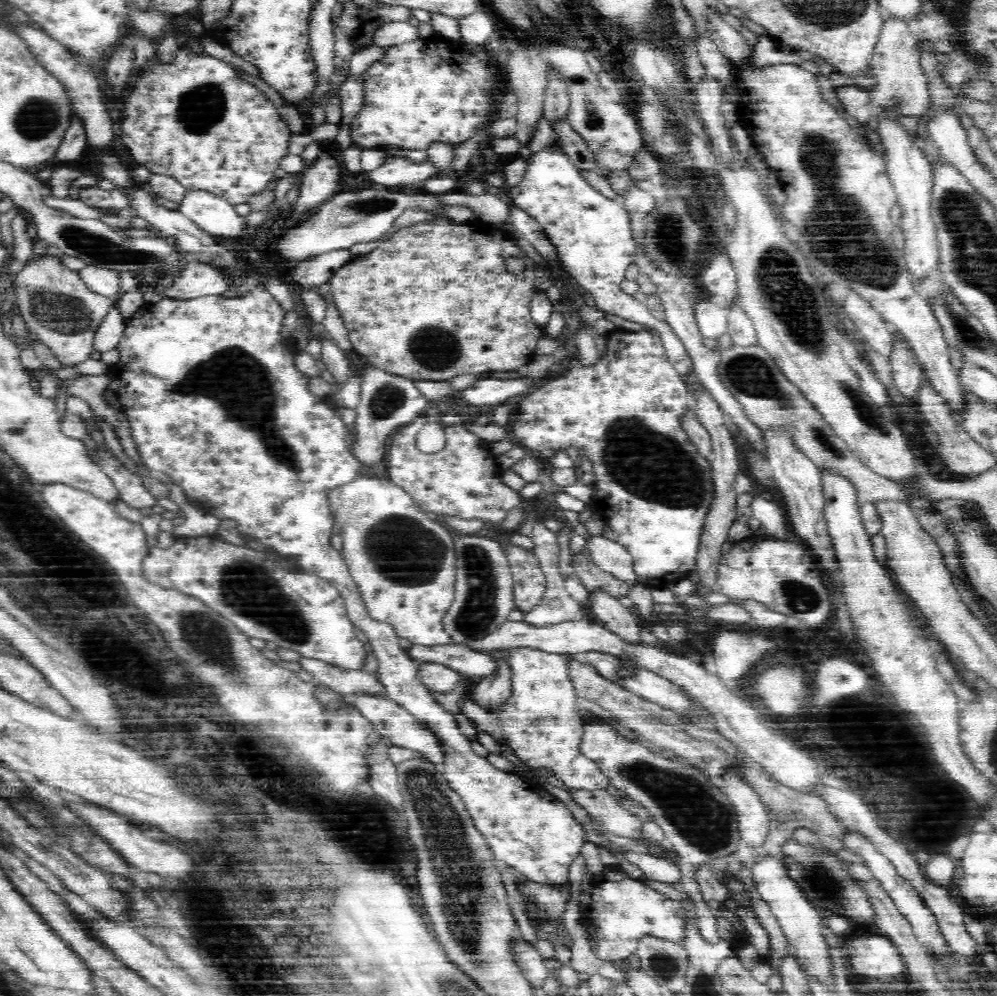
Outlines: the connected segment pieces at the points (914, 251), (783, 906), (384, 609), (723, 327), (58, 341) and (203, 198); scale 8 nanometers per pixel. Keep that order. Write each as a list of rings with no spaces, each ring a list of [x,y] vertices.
[[[892,119],[876,123],[881,134],[882,145],[889,152],[890,178],[897,191],[898,203],[901,208],[900,225],[903,231],[903,255],[911,280],[914,284],[934,278],[941,265],[941,246],[937,237],[937,223],[933,219],[934,188],[936,188],[933,168],[924,154],[914,145],[908,130],[901,128]]]
[[[762,854],[760,858],[754,860],[754,864],[750,868],[753,881],[762,900],[769,904],[770,910],[780,923],[780,927],[783,928],[783,932],[796,945],[797,950],[799,950],[797,956],[801,956],[807,962],[809,972],[821,975],[821,978],[833,978],[834,966],[828,952],[828,943],[821,932],[824,928],[822,926],[824,918],[820,918],[820,914],[816,912],[812,902],[808,902],[800,885],[793,878],[790,878],[789,872],[784,867],[782,855]]]
[[[360,470],[358,474],[354,474],[354,478],[350,482],[342,482],[340,486],[335,486],[329,492],[329,504],[332,508],[335,520],[341,525],[341,536],[343,538],[343,546],[341,549],[342,556],[345,558],[346,564],[350,567],[354,580],[357,582],[358,588],[361,590],[362,596],[366,600],[366,606],[370,608],[370,615],[374,618],[389,623],[396,629],[398,637],[408,639],[411,643],[422,645],[436,645],[451,643],[450,636],[444,631],[443,619],[450,606],[455,599],[455,582],[457,579],[457,560],[454,558],[454,544],[450,538],[450,532],[438,524],[433,514],[429,511],[422,510],[418,506],[412,496],[408,494],[398,483],[394,483],[390,478],[378,476],[374,471]]]
[[[710,299],[697,301],[692,310],[700,332],[708,338],[717,339],[728,330],[729,309],[725,305],[714,304]]]
[[[49,248],[44,256],[33,254],[26,264],[16,264],[10,296],[16,300],[32,334],[54,352],[58,362],[74,366],[90,360],[94,352],[94,334],[114,303],[86,286],[79,272],[64,266],[62,257],[63,254],[58,256]]]
[[[204,190],[189,191],[178,209],[212,235],[238,237],[247,228],[246,217],[240,216],[234,205]]]

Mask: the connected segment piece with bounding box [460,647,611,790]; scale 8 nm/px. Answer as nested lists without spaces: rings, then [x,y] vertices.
[[[510,648],[506,661],[512,665],[510,698],[496,707],[486,707],[467,693],[461,700],[461,710],[477,728],[490,734],[514,751],[518,759],[530,768],[546,768],[570,789],[606,790],[611,782],[593,759],[582,751],[584,736],[583,710],[574,687],[571,665],[564,655],[531,648]]]

